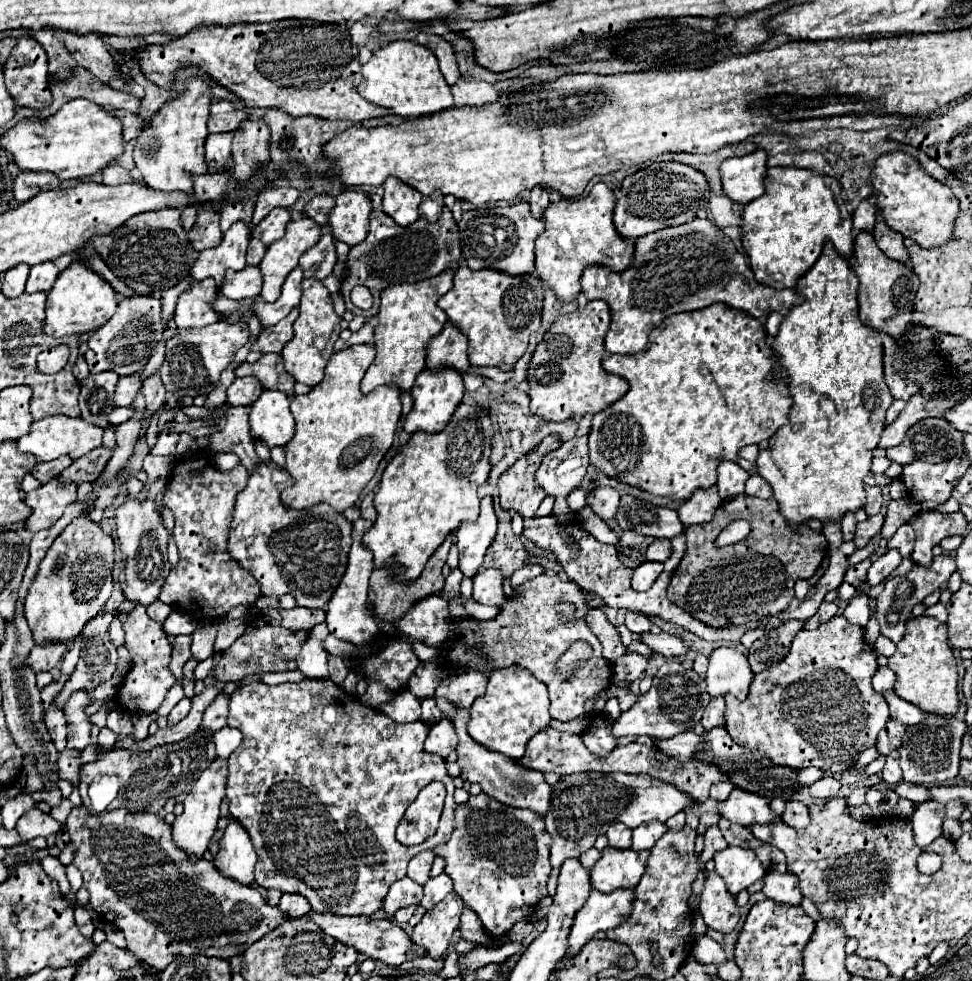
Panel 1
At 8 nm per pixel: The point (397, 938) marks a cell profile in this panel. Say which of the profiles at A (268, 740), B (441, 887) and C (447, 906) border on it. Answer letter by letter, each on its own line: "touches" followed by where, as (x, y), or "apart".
A: touches (340, 915)
B: apart
C: touches (419, 945)

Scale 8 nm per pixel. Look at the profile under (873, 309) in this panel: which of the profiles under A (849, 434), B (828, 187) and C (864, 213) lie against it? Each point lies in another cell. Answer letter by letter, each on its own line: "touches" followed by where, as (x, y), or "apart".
A: touches (857, 302)
B: touches (853, 246)
C: touches (863, 230)

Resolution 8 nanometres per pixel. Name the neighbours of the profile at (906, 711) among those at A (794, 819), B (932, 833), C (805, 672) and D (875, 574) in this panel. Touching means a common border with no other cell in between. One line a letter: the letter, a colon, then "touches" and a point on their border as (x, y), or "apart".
A: apart
B: apart
C: touches (887, 705)
D: apart

